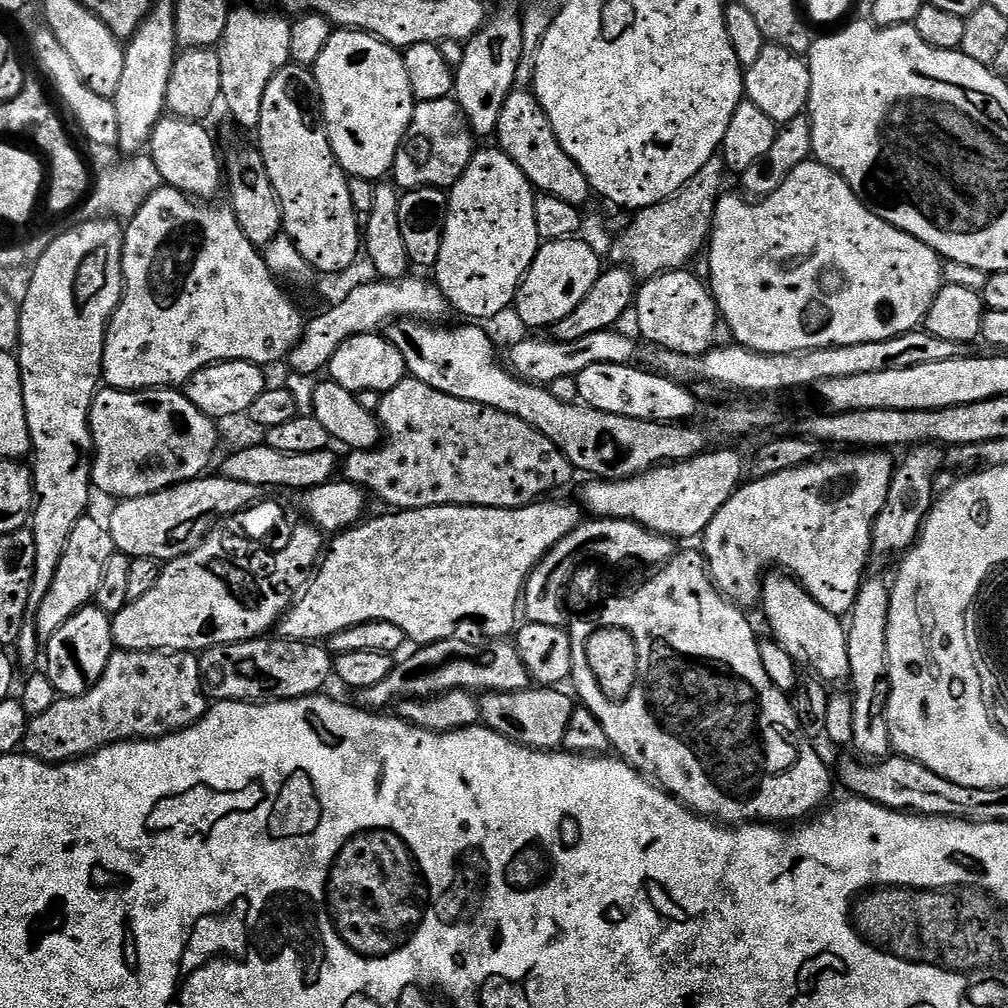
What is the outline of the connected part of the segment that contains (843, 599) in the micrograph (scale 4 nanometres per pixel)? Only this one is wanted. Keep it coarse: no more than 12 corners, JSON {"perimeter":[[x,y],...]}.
{"perimeter":[[884,450],[741,483],[702,537],[712,583],[769,569],[851,613],[890,490]]}

